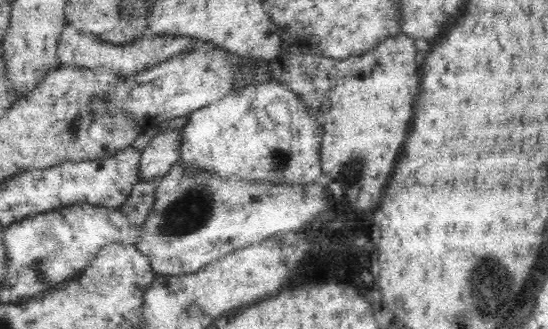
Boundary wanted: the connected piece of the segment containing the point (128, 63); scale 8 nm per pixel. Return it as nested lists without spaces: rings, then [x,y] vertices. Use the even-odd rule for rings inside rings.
[[[66,24],[58,42],[56,62],[66,66],[110,71],[124,77],[130,77],[144,70],[144,68],[152,68],[154,65],[159,65],[161,62],[170,59],[171,56],[187,51],[194,45],[199,45],[200,41],[202,40],[192,37],[151,36],[148,34],[130,43],[113,45],[102,40],[99,35],[82,33],[70,24]]]

